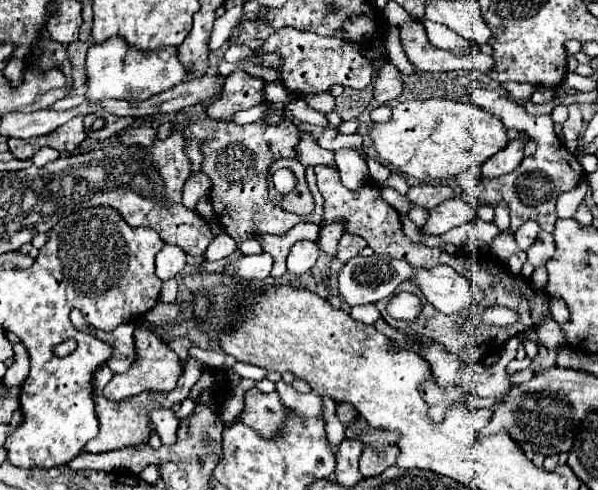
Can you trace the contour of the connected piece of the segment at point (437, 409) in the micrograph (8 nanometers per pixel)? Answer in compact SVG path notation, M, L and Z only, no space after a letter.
M434 376L422 384L422 398L430 406L430 418L434 418L434 420L442 420L444 418L442 414L446 412L446 406L450 402L464 402L462 396L464 396L464 392L462 390L456 390L456 388L442 390L436 384Z

